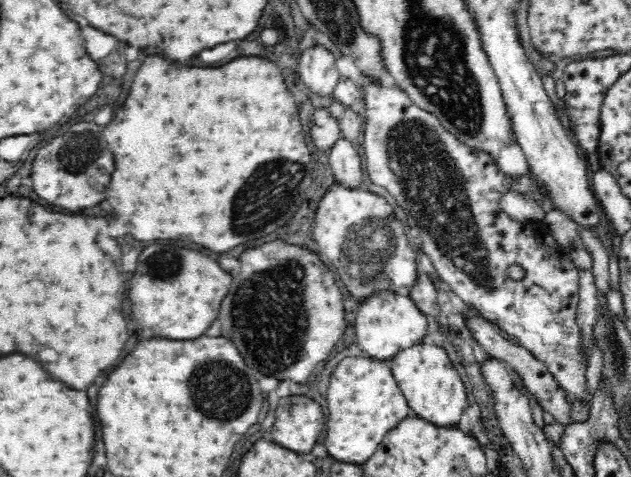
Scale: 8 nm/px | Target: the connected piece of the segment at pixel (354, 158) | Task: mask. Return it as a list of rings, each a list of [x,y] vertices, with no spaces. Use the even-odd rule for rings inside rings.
[[[341,133],[337,141],[327,149],[328,165],[334,178],[344,187],[360,187],[362,178],[361,159],[355,142]]]

